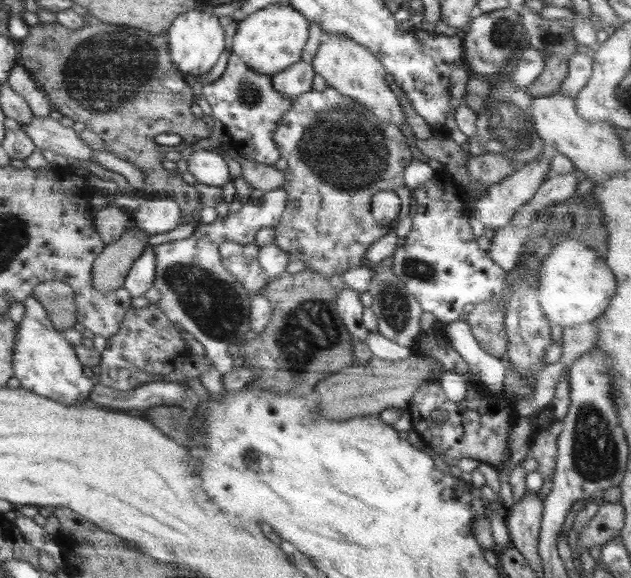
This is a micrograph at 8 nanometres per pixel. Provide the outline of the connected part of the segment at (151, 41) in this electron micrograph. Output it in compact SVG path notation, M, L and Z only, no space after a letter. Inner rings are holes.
M53 22L39 23L31 27L28 37L16 43L18 50L16 63L22 64L36 85L41 86L53 109L74 121L83 123L87 129L103 139L113 155L141 169L142 189L145 192L165 193L175 199L177 204L183 203L181 205L183 221L200 218L200 209L197 209L200 196L197 189L189 187L189 184L180 178L169 181L171 172L161 166L163 160L161 157L165 151L182 150L200 139L211 136L208 128L209 120L205 117L196 117L191 112L191 104L195 101L195 97L191 86L185 82L185 75L177 69L170 58L167 35L151 35L137 27L129 27L127 33L127 27L111 25L111 23L101 23L101 25L86 23L81 28L69 29ZM160 133L175 133L181 137L181 142L175 146L162 147L154 140Z

